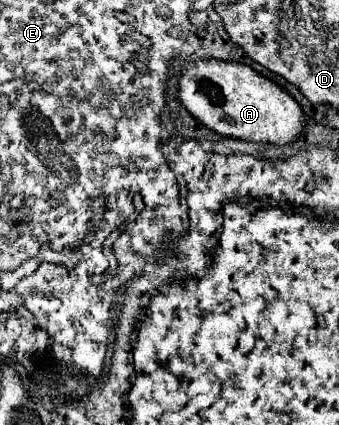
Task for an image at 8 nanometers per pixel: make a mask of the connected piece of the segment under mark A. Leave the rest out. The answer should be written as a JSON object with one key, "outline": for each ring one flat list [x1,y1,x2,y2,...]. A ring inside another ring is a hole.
{"outline":[[221,60,189,62,179,80,179,98,183,106,213,132,269,144,293,144,305,130,305,114,295,98,269,78,257,74,251,66]]}

